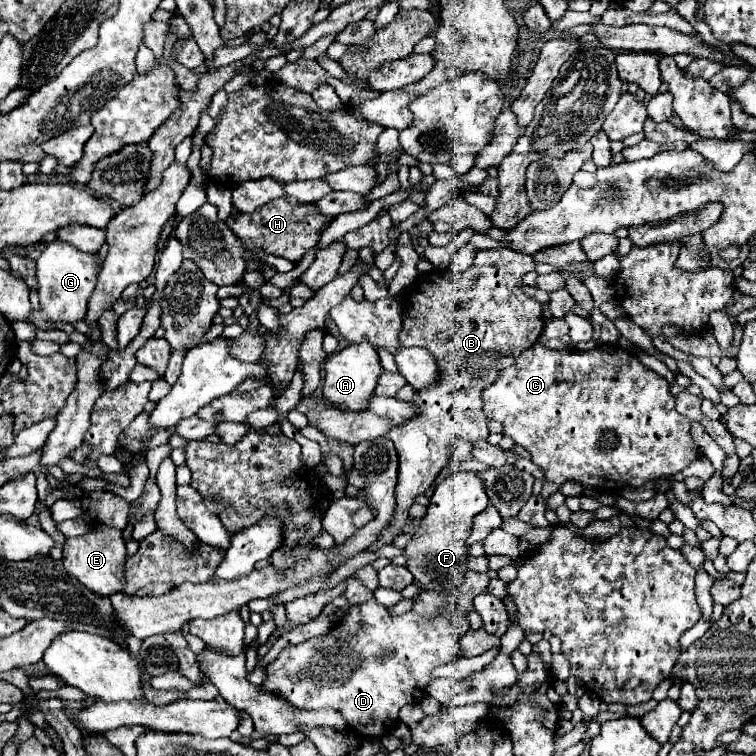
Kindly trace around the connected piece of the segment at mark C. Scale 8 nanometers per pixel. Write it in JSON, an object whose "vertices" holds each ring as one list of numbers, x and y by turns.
{"vertices":[[535,344,531,346,527,352,523,352,519,356,519,360,515,360,515,364,503,368,497,376,497,380,483,392,483,410,489,418,495,418,503,424,503,434,509,436,515,444,523,446,531,460,543,470,545,474,545,484,543,484,543,490,541,490,541,498,547,500,551,494,555,494,565,482,577,482,581,486,591,486,591,488,621,488,621,486,633,486,633,488,639,488,643,486,645,482,649,480,657,480,661,476,671,476,679,470,683,470,691,460,695,460,699,456,699,448,697,444,693,442,691,438,691,422,681,416,677,410,675,410,675,398,673,394,669,392,669,382,665,378,661,378,657,372,645,368,639,358,623,348,595,348,595,350,587,350,587,352,581,352,581,350,573,350,573,352,557,352,557,350,549,350,545,348,543,344]]}

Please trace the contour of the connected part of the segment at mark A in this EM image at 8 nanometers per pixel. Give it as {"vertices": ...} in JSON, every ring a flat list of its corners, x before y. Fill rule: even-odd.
{"vertices":[[371,344,347,346,325,360,325,382,323,382,323,398,337,406,341,412,363,412,373,396,379,376,383,374,377,350]]}

